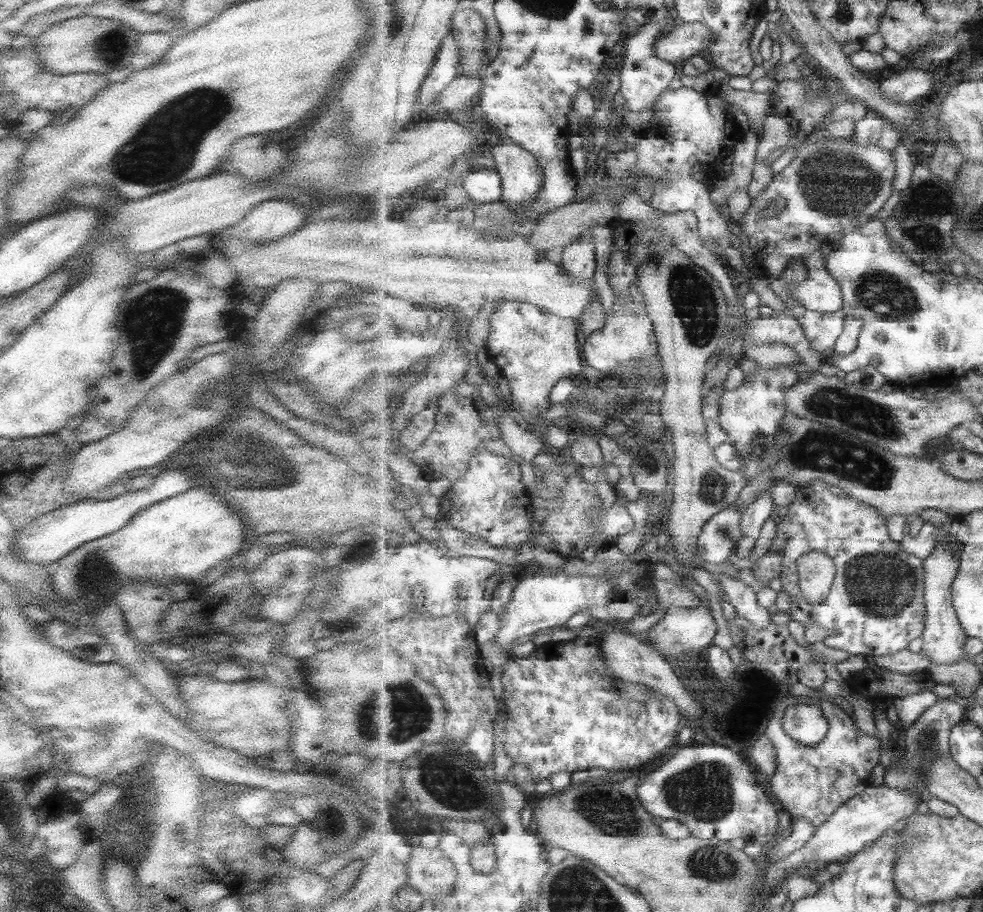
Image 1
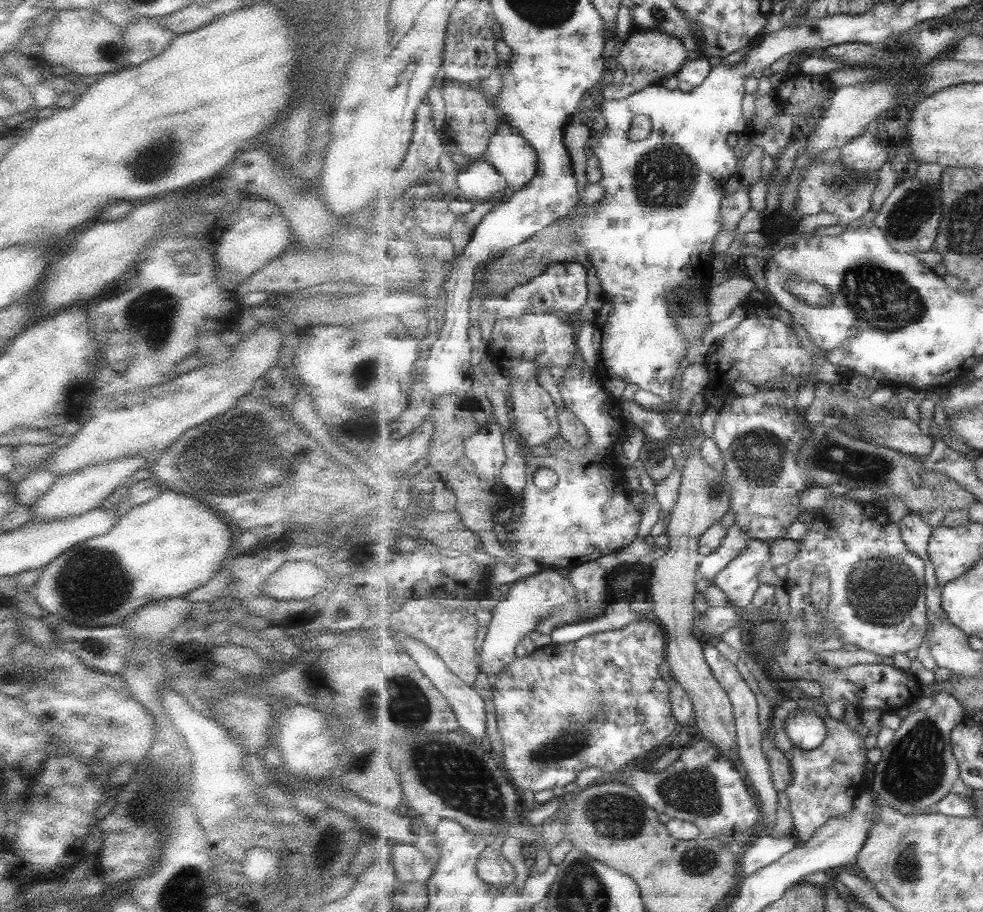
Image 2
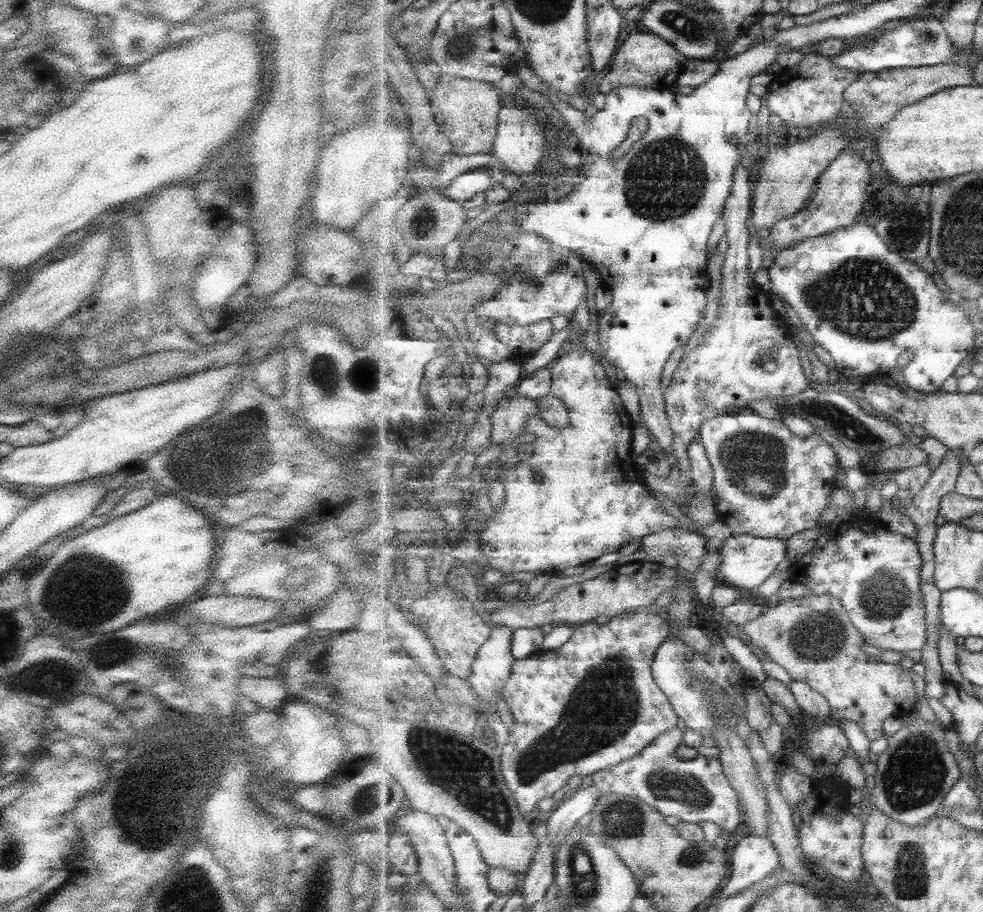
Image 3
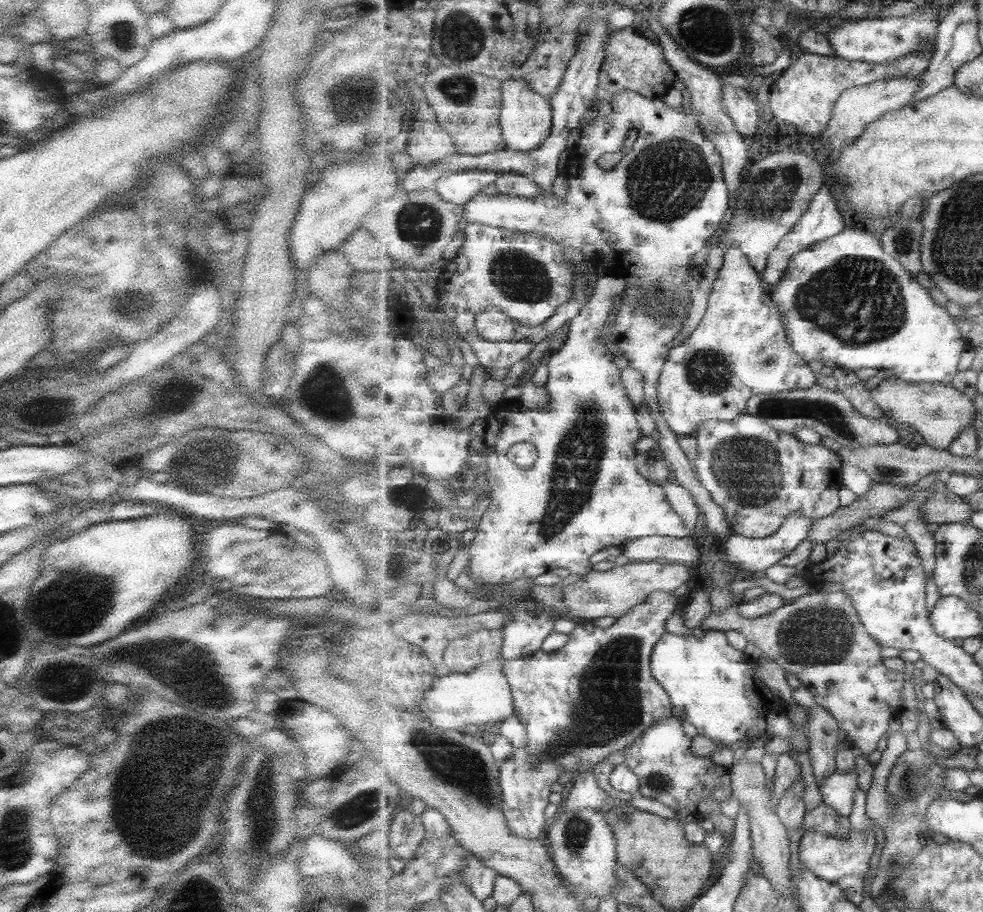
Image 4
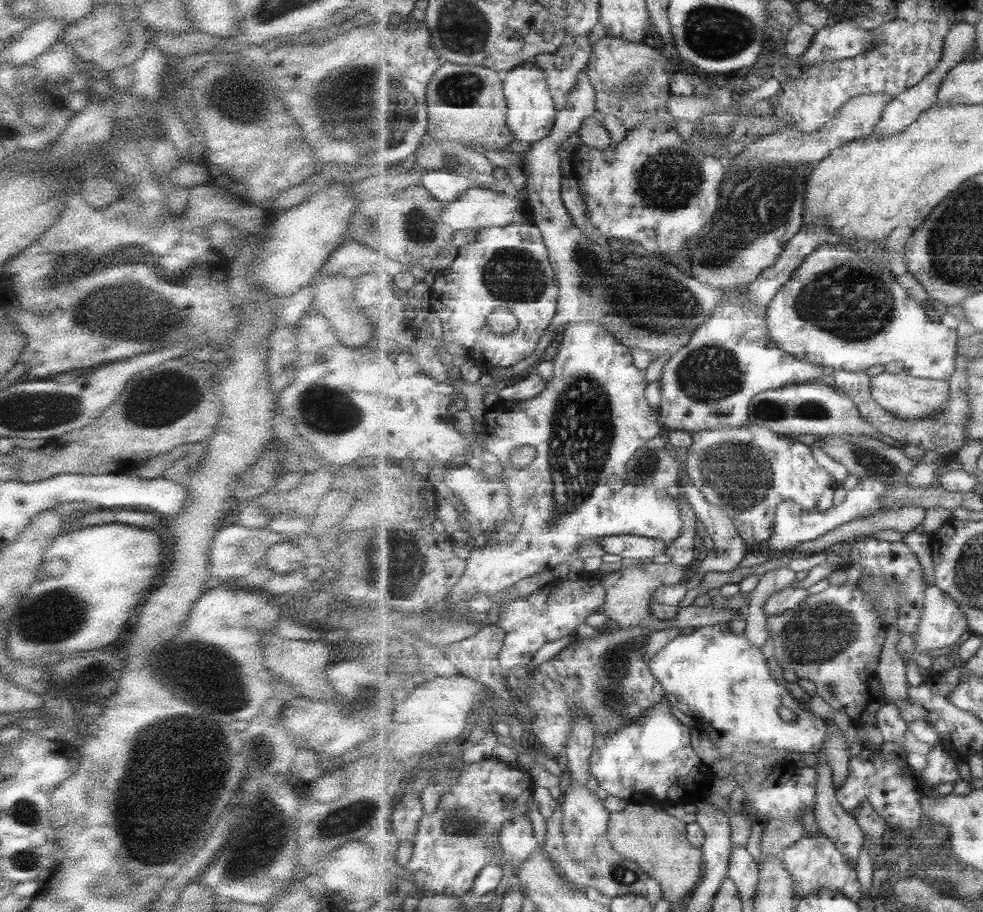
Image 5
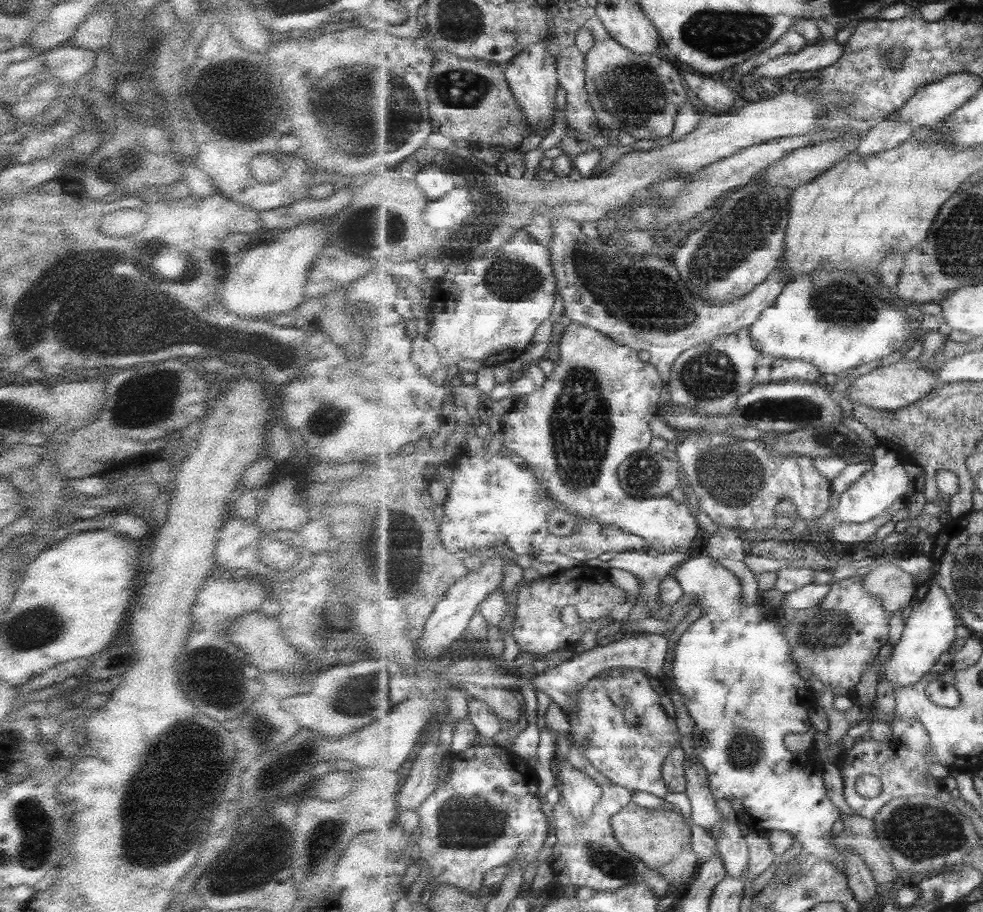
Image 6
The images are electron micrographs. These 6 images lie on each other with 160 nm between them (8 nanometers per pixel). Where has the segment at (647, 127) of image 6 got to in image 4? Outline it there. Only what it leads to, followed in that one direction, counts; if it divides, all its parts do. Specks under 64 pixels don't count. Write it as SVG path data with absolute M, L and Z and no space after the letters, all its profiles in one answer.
M633 27L617 30L606 46L606 59L597 87L598 102L612 102L623 91L633 91L653 100L663 99L673 89L677 79L674 69L667 64L664 48L659 42L644 38Z

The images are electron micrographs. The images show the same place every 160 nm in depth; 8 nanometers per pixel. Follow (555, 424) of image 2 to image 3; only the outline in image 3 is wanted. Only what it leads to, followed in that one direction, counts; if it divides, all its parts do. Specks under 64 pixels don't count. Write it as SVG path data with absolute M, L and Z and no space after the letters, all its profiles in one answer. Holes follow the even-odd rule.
M480 318L480 323L496 334L502 346L508 347L509 355L515 361L529 359L551 340L554 332L550 319L530 325L509 325L491 318ZM519 396L501 401L498 410L491 415L491 440L495 445L505 446L523 435L525 425L531 417L539 416L539 403L536 400Z

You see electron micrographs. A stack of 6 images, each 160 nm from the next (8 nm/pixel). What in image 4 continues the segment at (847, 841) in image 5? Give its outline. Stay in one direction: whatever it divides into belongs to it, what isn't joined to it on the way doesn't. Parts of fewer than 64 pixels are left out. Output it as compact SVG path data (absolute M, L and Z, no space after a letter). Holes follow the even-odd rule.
M809 688L795 689L791 702L808 711L808 753L817 786L820 788L820 784L828 776L838 772L836 756L844 734L840 730L839 721L817 702L815 694ZM824 801L806 812L802 826L805 830L813 829L840 839L844 839L852 829L848 817L841 816Z

